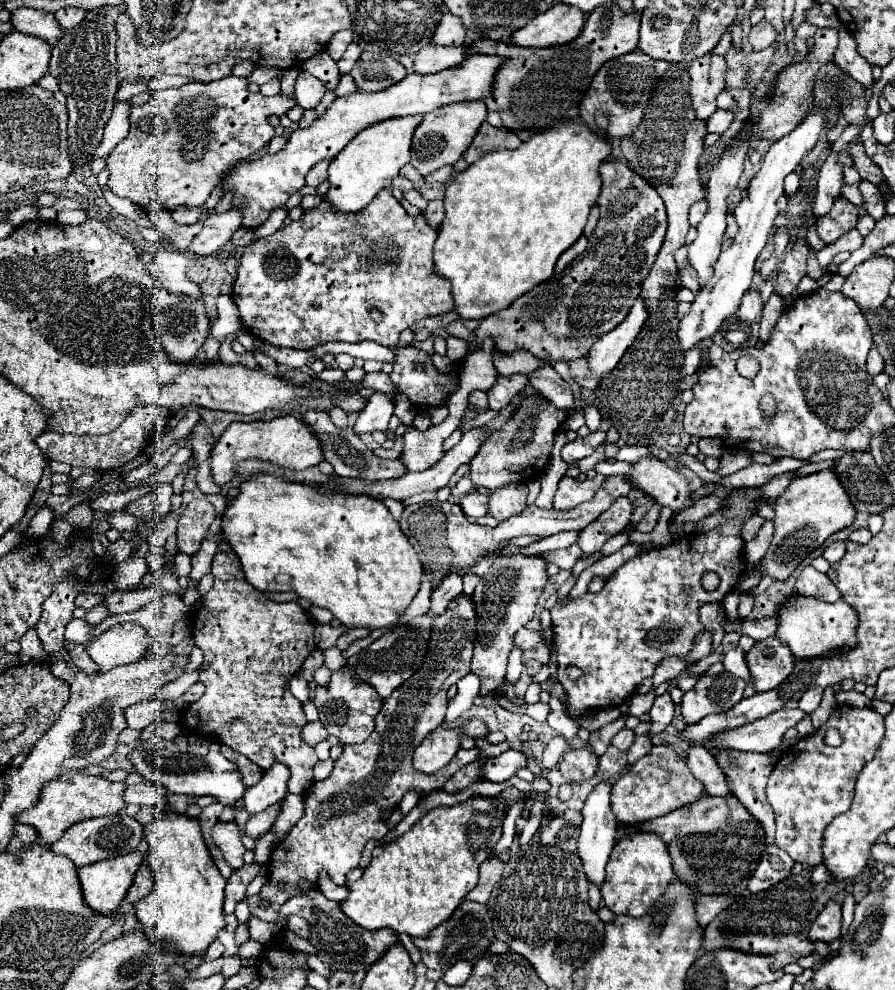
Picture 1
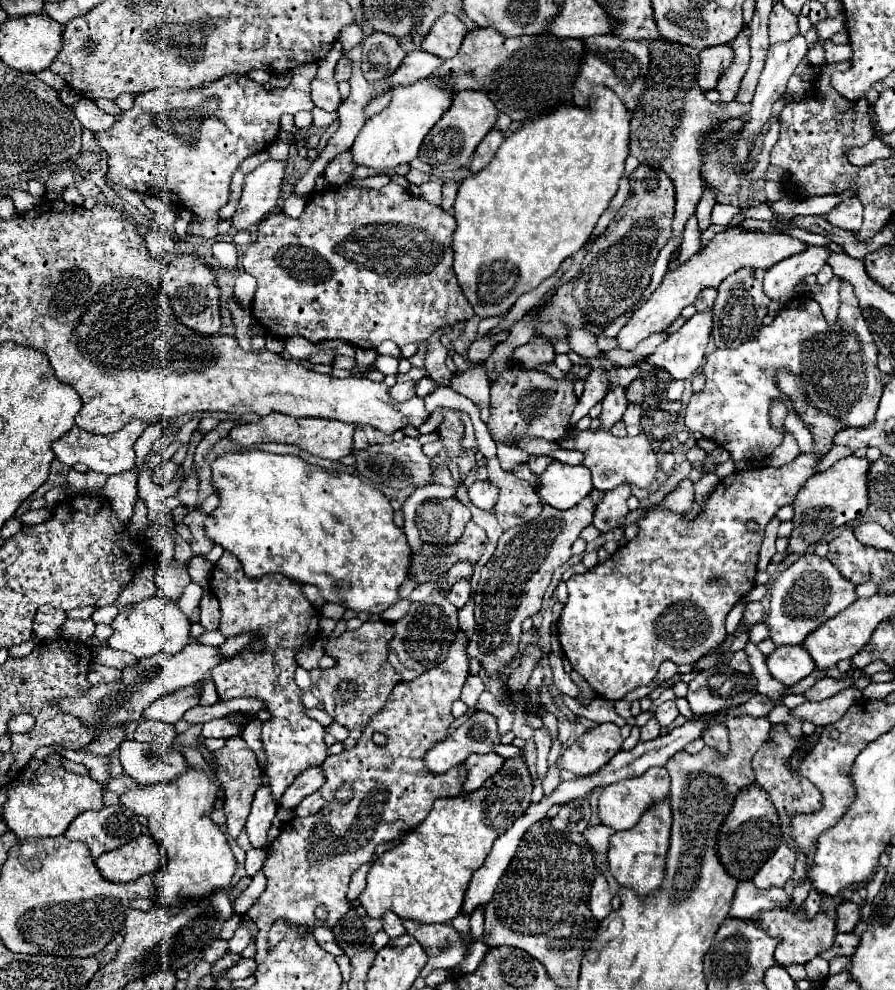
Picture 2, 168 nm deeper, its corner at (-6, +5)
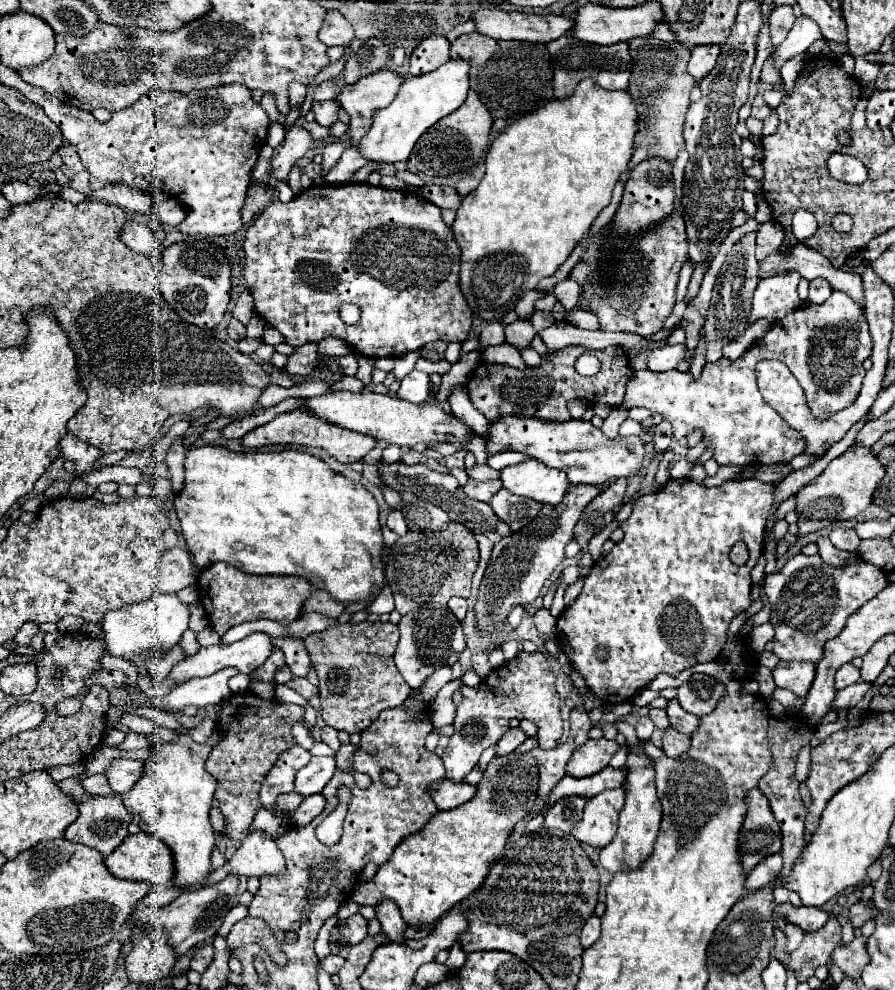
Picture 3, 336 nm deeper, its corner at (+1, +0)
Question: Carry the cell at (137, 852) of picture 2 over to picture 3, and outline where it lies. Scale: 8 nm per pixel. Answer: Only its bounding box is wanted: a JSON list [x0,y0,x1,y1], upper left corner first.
[104,831,174,885]

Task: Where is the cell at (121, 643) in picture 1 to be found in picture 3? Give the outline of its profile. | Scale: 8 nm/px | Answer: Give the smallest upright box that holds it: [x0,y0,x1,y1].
[102,593,188,665]

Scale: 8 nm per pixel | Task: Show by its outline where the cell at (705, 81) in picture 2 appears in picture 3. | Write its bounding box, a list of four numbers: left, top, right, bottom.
[688,45,720,83]

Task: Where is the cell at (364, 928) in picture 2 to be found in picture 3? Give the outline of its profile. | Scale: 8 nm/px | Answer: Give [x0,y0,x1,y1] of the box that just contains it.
[330,913,368,959]

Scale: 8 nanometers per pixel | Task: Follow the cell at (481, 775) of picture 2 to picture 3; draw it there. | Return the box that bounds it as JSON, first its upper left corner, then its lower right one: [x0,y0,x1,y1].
[430,779,476,811]

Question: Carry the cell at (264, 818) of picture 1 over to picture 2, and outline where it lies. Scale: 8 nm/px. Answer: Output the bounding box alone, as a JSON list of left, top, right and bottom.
[283,766,325,808]

